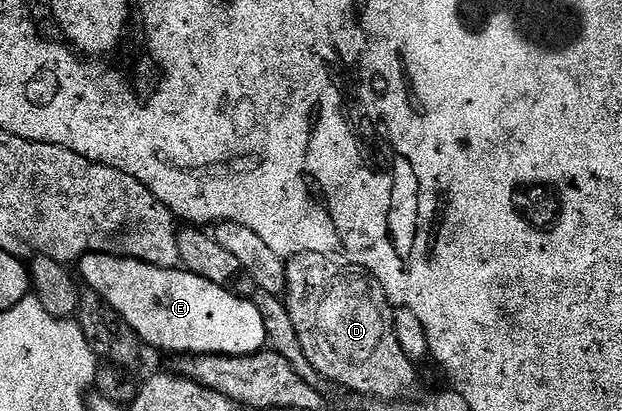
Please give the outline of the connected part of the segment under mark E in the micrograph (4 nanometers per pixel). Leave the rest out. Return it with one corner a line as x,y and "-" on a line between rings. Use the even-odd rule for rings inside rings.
86,254
77,263
77,273
82,273
81,281
87,282
90,285
89,289
97,294
102,299
103,303
121,321
125,322
147,347
155,346
158,350
167,350
170,356
180,354
231,354
232,356
240,356
241,354
256,354
259,353
267,345
266,342
266,318
258,311
258,306
254,302
249,302
246,298
241,298
238,294
233,294
230,288
227,288
223,283
213,282
212,280
204,280
204,276
196,276
192,271
185,268
171,268
168,266
153,266
147,262
141,262
135,258
121,258
115,254

